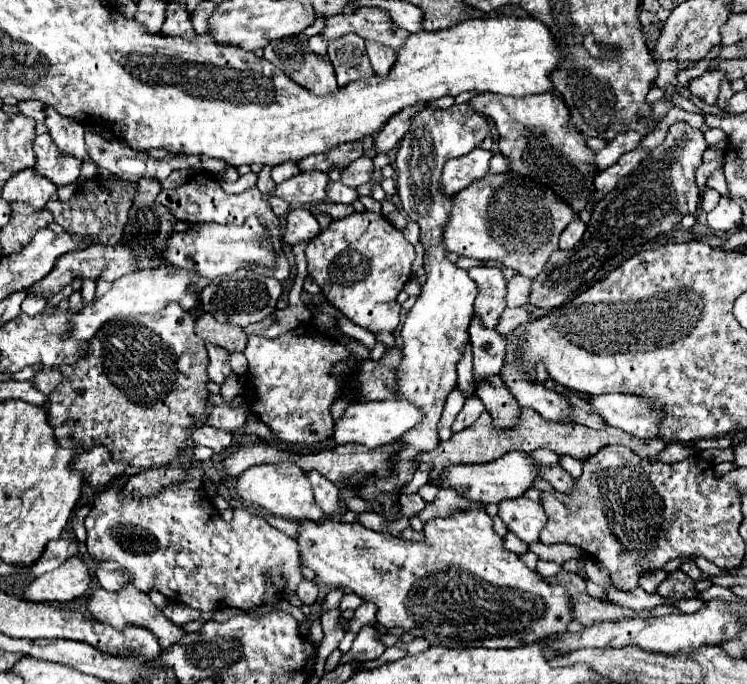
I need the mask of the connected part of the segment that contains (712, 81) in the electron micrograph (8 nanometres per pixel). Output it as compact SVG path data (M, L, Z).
M706 71L704 75L690 79L688 81L688 89L694 97L702 99L708 105L716 105L718 101L718 91L720 91L720 83L726 79L726 75L722 71Z

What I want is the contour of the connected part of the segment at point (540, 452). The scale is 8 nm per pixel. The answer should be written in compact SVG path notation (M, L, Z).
M536 449L536 451L532 451L530 453L530 457L532 457L532 463L536 465L552 465L552 463L558 463L558 455L556 453L552 453L552 451L548 451L548 449Z

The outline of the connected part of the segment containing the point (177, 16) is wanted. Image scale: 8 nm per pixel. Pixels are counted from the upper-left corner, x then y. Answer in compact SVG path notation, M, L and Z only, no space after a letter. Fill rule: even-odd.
M176 3L166 7L166 21L162 25L162 35L174 35L174 37L184 37L188 41L192 41L196 37L194 27L190 23L188 11L184 11L182 7L178 7Z

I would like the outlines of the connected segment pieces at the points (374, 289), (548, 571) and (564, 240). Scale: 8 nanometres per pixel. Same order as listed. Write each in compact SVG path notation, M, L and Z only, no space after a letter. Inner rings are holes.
M352 213L344 219L336 219L330 223L328 229L320 231L316 239L306 247L306 263L308 263L308 275L320 285L324 297L332 307L336 307L344 317L348 317L352 323L372 331L376 335L376 341L380 341L386 351L396 347L394 331L400 323L400 303L396 301L396 295L402 291L406 281L412 277L412 259L414 259L414 247L406 241L406 237L394 229L394 225L376 213Z
M539 560L536 566L536 571L542 577L552 577L557 575L561 571L561 566L557 565L554 562L546 562Z
M574 219L560 235L560 249L572 249L584 235L586 225L580 223L580 219Z

